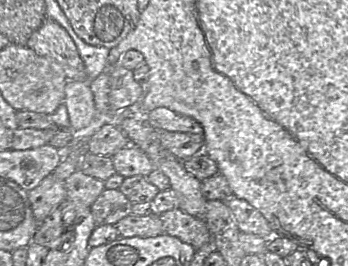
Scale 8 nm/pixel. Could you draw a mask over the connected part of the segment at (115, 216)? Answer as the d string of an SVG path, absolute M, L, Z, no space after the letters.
M105 188L90 206L96 226L115 225L131 213L132 202L119 190Z

